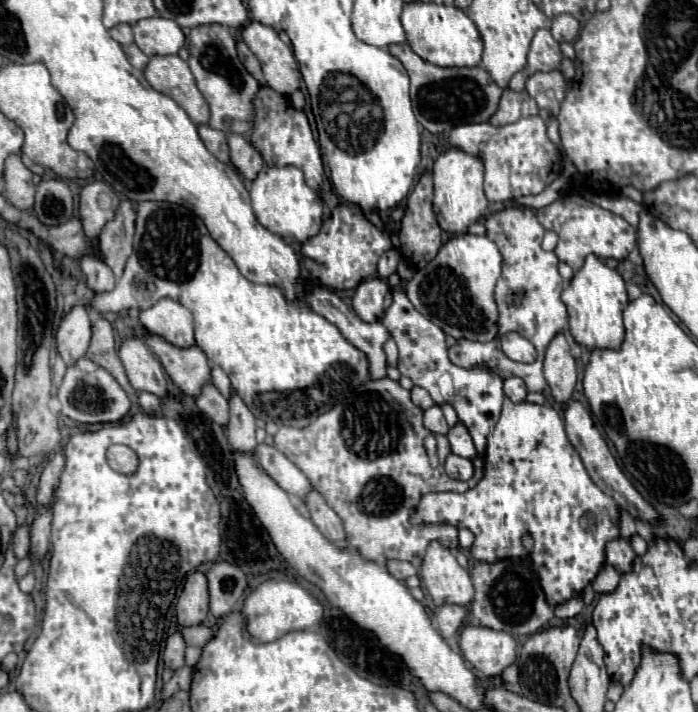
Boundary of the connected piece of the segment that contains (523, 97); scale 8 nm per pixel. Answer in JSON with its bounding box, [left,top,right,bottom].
[490,89,538,125]

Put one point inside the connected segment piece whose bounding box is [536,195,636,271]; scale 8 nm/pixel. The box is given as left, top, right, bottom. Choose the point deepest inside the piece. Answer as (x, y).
(583, 227)

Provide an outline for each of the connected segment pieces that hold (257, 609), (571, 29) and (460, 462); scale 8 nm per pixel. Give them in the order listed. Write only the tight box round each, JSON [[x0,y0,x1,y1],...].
[[242,579,322,643],[552,15,580,43],[446,455,474,481]]

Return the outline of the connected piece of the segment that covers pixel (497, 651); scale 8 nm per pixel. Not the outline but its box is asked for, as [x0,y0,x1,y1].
[460,625,516,675]

